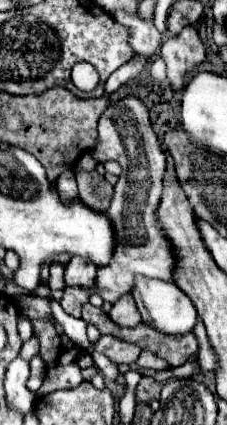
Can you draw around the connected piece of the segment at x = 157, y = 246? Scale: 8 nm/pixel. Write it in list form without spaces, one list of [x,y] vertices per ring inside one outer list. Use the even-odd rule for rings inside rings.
[[[126,89],[126,97],[110,103],[98,121],[98,141],[90,151],[96,163],[104,163],[114,159],[122,167],[122,175],[118,177],[114,197],[108,209],[108,217],[114,223],[116,231],[116,249],[110,265],[98,267],[96,285],[104,301],[114,303],[126,291],[134,287],[134,277],[144,275],[152,279],[164,279],[174,283],[178,257],[174,247],[160,227],[158,221],[158,199],[162,197],[162,177],[166,169],[164,149],[150,127],[148,107],[144,101]]]

